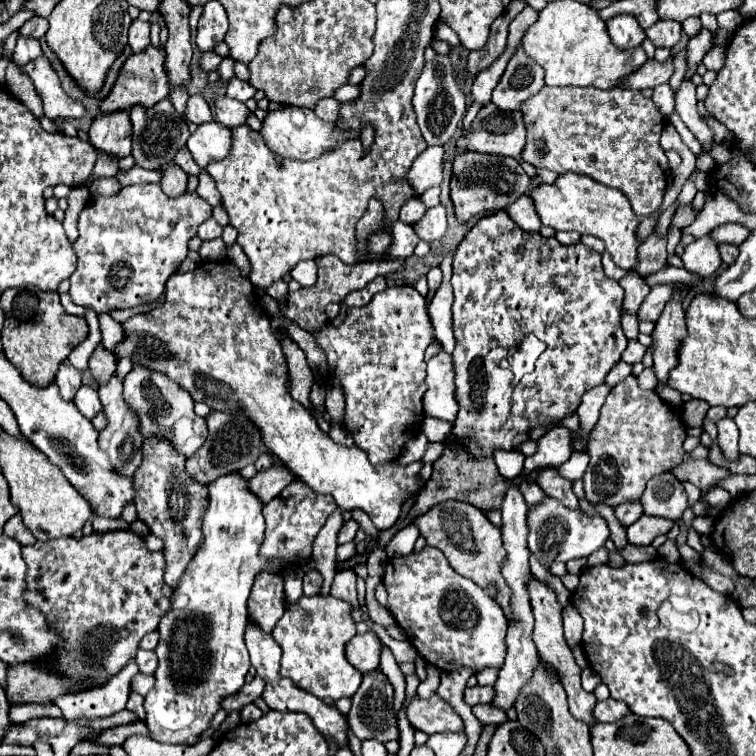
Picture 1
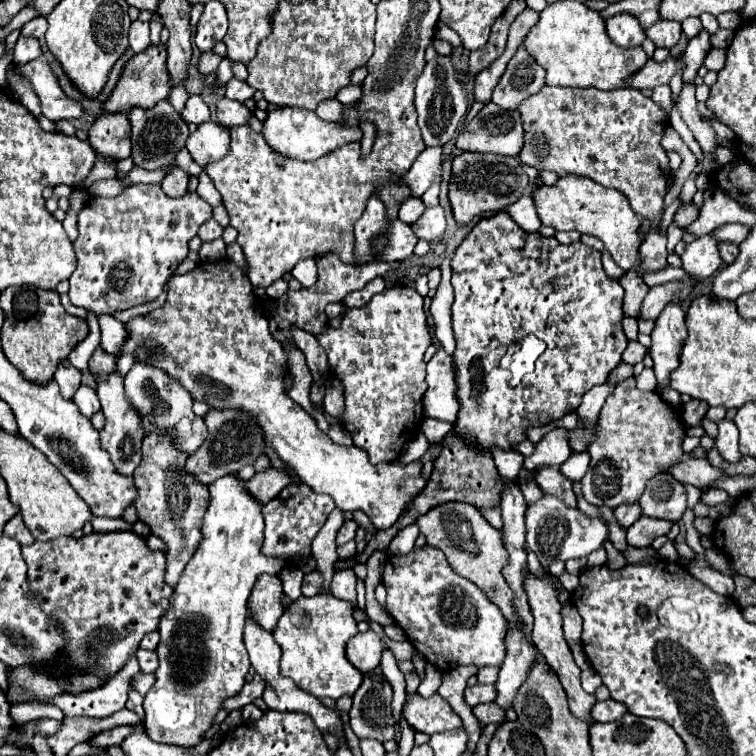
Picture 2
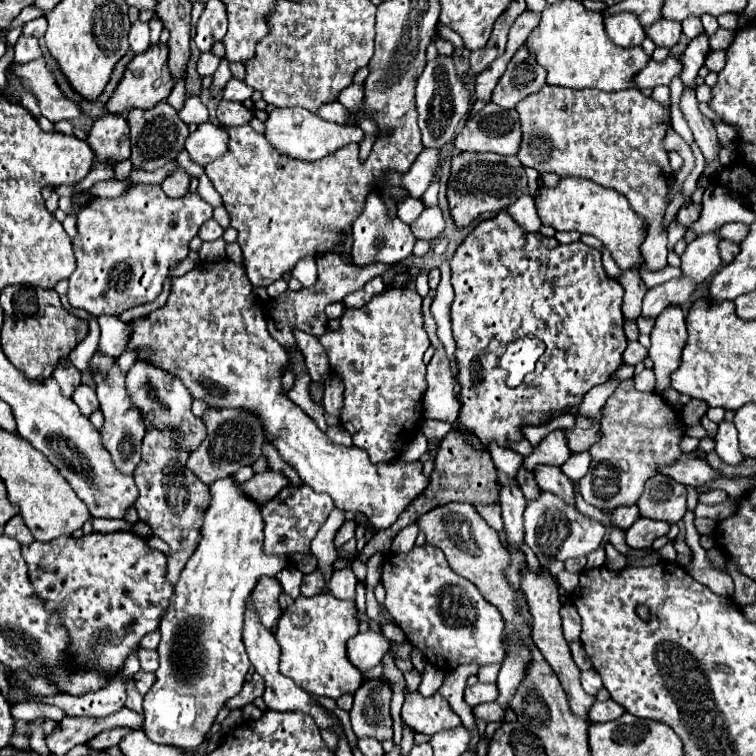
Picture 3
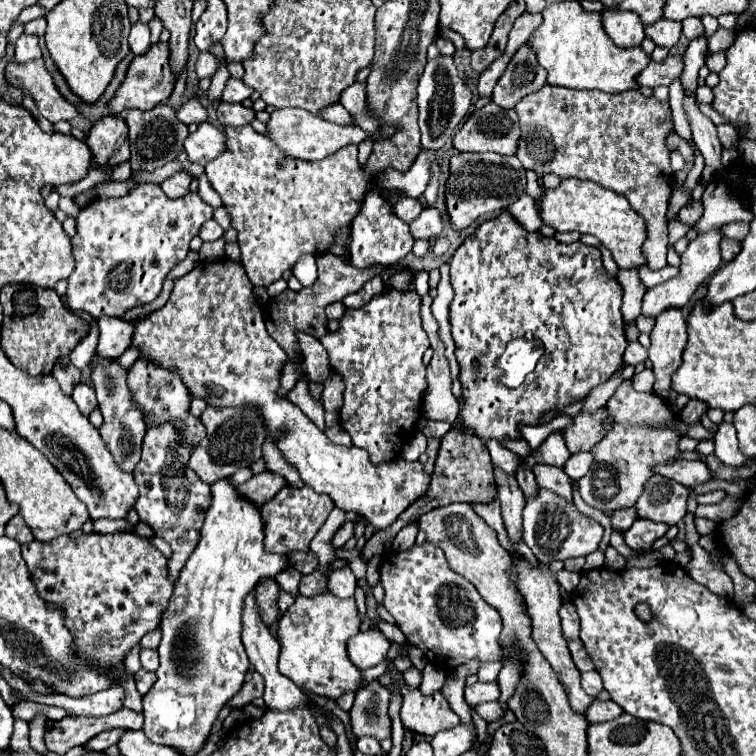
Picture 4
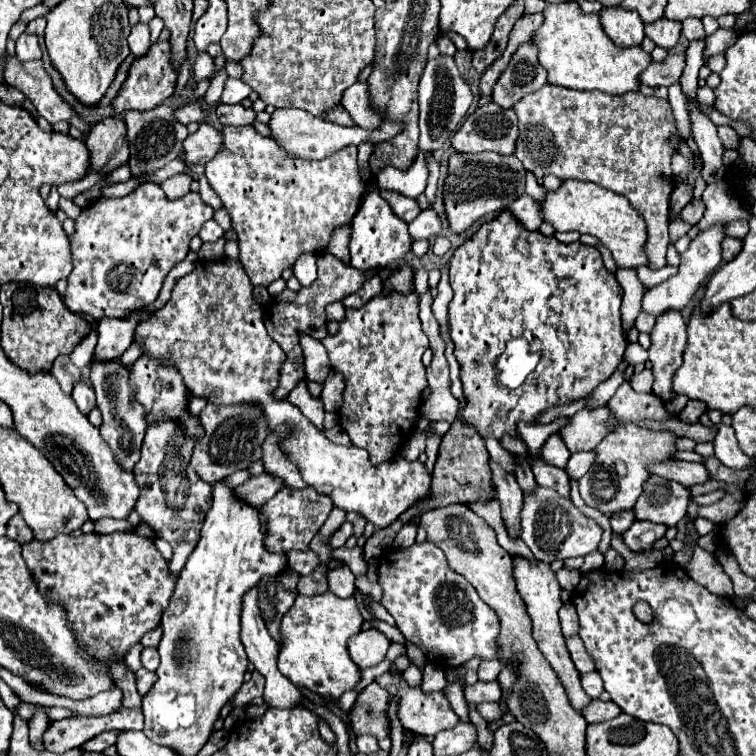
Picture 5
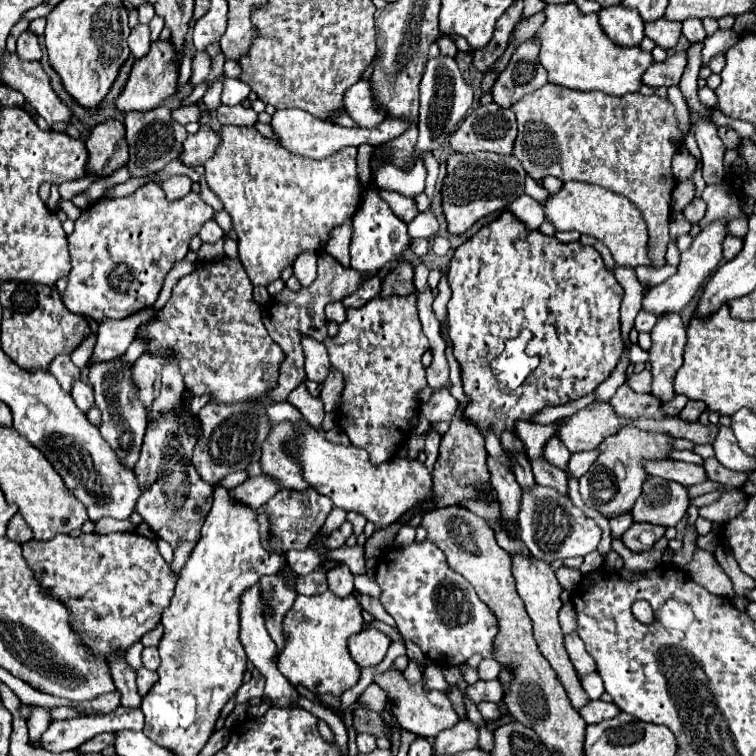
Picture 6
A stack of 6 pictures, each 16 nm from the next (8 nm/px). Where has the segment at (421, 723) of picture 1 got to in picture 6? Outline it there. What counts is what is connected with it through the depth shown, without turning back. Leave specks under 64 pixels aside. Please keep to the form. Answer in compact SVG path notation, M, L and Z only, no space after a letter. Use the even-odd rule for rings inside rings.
M390 668L378 676L374 676L372 680L374 684L378 684L386 696L388 696L388 704L392 708L392 714L396 718L396 722L400 724L400 728L416 734L416 736L424 736L424 738L434 738L438 732L452 728L460 716L456 714L456 710L452 708L452 702L448 700L448 696L444 692L436 692L436 690L426 690L424 688L424 680L410 684L404 674L396 668Z

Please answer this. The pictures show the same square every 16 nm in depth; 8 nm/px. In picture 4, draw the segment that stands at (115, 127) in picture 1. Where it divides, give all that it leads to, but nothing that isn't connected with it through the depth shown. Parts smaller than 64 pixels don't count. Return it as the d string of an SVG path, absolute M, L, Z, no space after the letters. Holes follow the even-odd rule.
M116 116L98 120L92 126L86 144L92 150L94 168L112 170L130 158L128 126L124 124L122 118Z

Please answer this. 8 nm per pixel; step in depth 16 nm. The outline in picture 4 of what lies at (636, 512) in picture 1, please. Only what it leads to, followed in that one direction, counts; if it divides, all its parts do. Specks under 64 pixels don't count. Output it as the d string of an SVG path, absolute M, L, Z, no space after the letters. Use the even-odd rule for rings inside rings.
M624 508L624 510L618 510L610 516L610 522L612 522L612 528L618 530L618 532L626 532L626 528L630 528L636 520L636 510L634 508Z

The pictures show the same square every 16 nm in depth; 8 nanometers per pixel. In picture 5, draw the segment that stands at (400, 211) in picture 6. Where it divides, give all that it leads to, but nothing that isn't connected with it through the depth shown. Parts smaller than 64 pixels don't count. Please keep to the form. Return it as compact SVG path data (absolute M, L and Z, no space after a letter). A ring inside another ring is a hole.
M380 190L380 196L390 204L392 212L404 220L404 222L412 222L418 216L418 202L414 198L406 198L398 192L390 192L390 190Z

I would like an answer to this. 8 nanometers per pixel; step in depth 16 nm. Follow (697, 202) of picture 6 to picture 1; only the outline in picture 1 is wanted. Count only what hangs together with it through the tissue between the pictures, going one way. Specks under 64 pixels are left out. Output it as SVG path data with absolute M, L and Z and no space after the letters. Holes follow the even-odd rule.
M688 204L688 206L680 206L678 212L676 212L674 218L672 218L672 226L686 228L686 226L690 226L690 224L696 220L696 216L698 216L698 212L694 210L692 204Z

